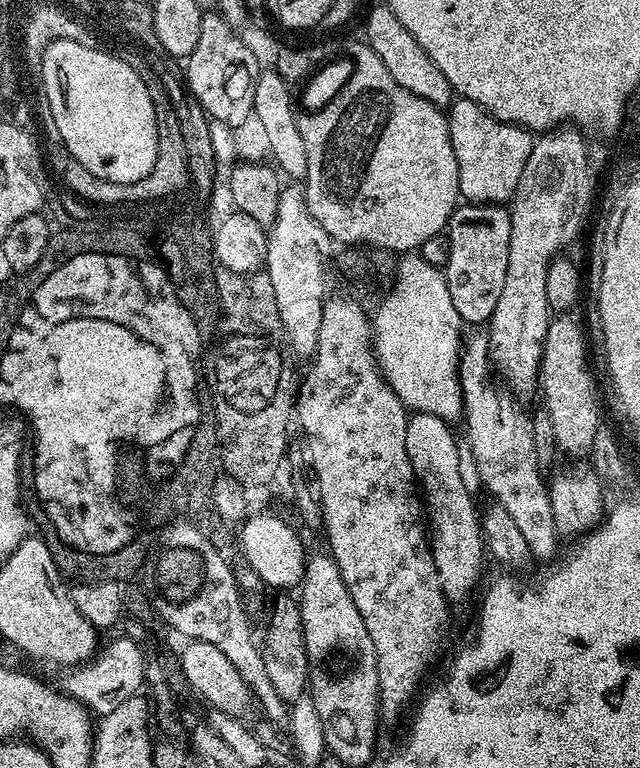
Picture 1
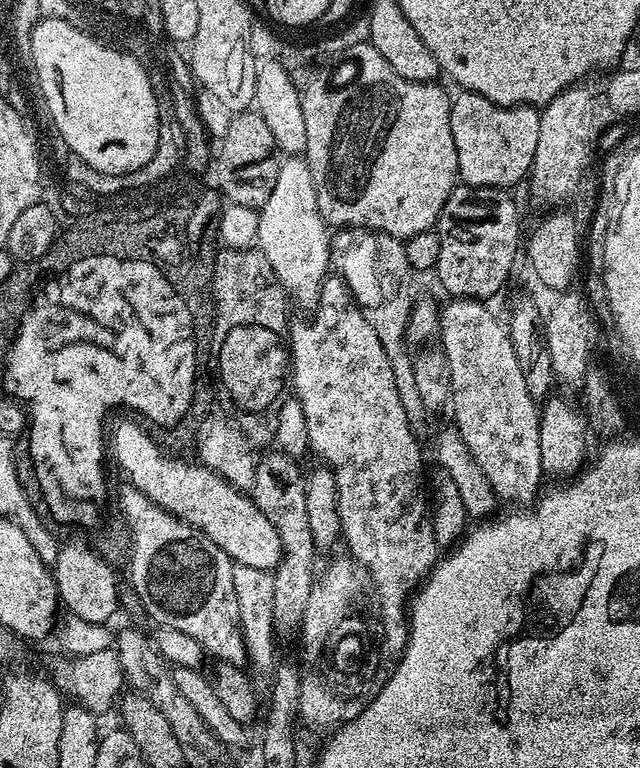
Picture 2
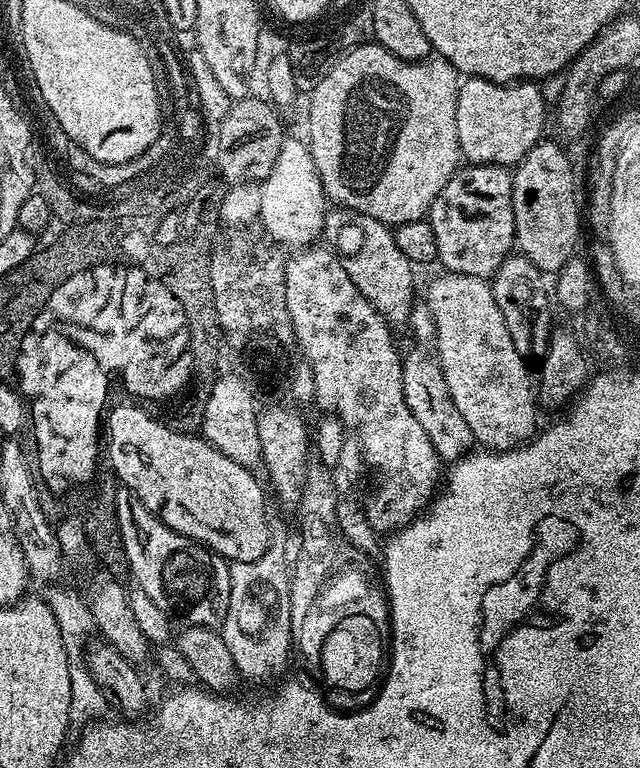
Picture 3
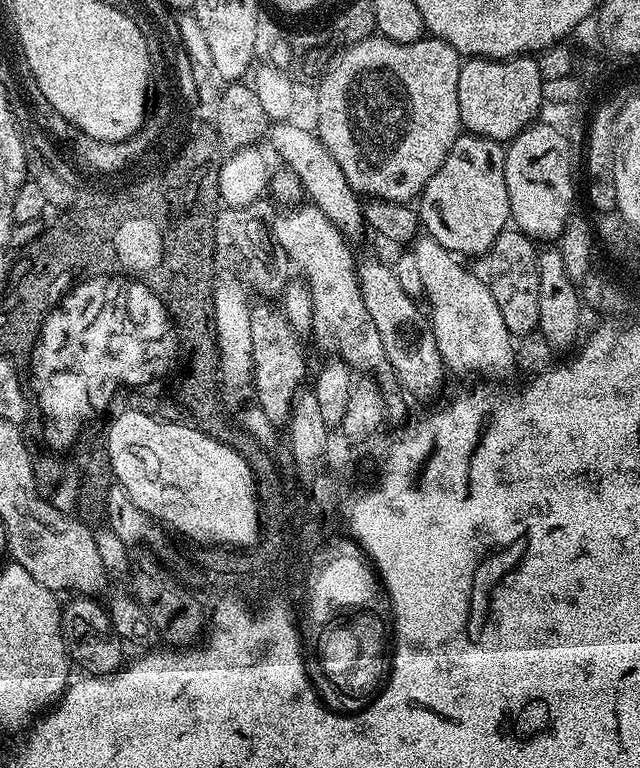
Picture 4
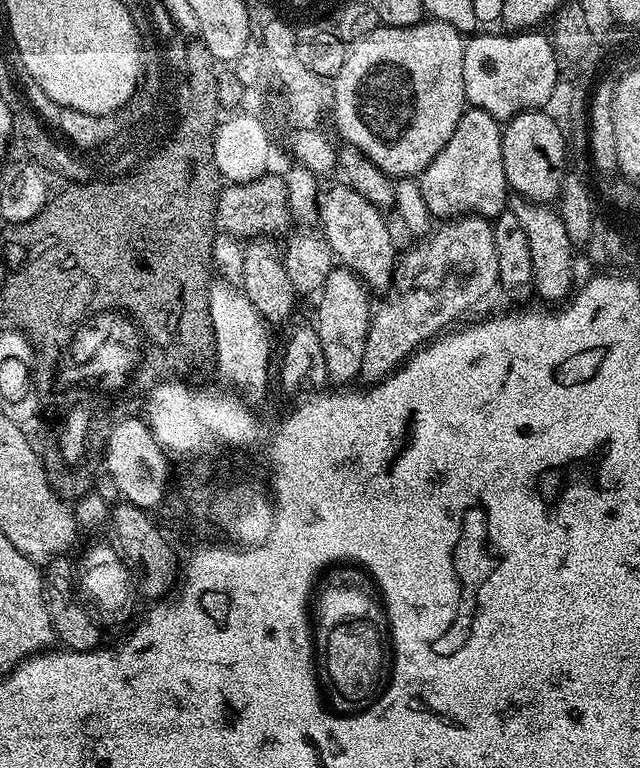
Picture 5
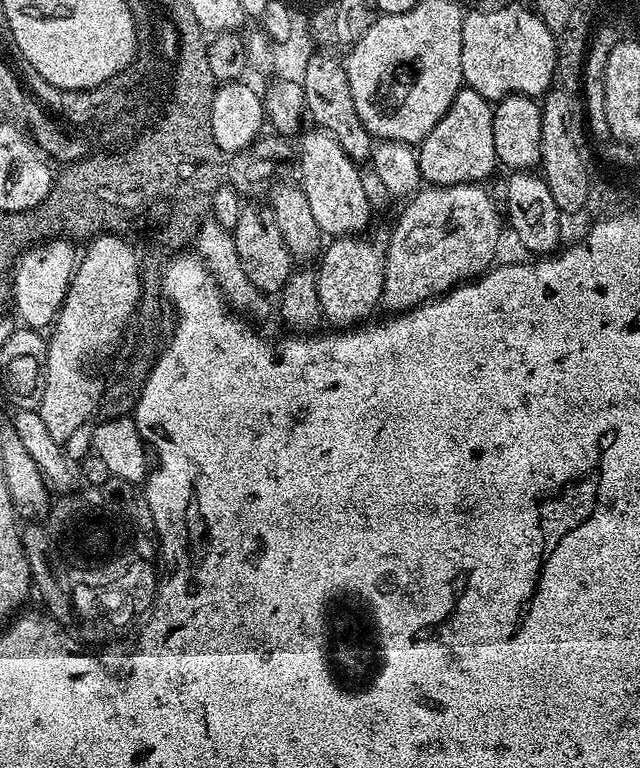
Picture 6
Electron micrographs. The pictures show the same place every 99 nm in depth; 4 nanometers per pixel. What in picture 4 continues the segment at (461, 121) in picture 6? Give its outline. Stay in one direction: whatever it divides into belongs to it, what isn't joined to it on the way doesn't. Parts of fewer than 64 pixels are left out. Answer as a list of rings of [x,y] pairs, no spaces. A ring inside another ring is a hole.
[[[461,134],[457,136],[450,154],[446,154],[446,162],[426,182],[423,192],[418,197],[419,223],[427,235],[433,236],[442,247],[457,257],[483,257],[491,250],[496,238],[510,224],[510,194],[506,190],[506,174],[504,173],[505,145],[498,140],[485,136]]]

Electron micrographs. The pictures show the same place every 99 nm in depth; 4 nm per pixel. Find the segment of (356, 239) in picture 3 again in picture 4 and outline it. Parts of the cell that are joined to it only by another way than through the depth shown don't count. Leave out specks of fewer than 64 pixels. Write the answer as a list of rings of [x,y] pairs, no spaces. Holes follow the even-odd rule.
[[[275,123],[266,134],[271,148],[285,161],[285,167],[295,173],[307,199],[322,210],[330,220],[339,224],[347,233],[362,226],[363,209],[359,195],[346,181],[346,176],[338,167],[333,156],[311,129],[304,129],[290,123]]]

